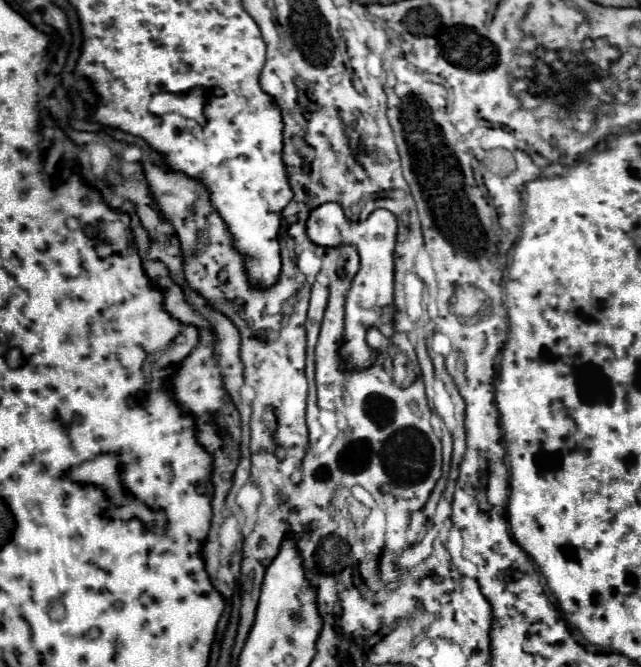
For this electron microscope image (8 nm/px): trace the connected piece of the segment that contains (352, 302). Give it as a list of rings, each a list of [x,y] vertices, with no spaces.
[[[325,202],[311,210],[307,218],[307,236],[317,246],[327,248],[353,246],[359,252],[361,268],[357,278],[351,284],[351,290],[347,294],[345,304],[345,330],[339,342],[339,358],[341,358],[341,370],[343,372],[355,372],[369,368],[377,354],[371,354],[373,350],[365,342],[365,332],[369,326],[377,326],[387,338],[395,334],[393,328],[393,250],[397,242],[397,218],[387,210],[375,210],[367,220],[355,222],[349,220],[343,214],[343,208],[337,202]]]

